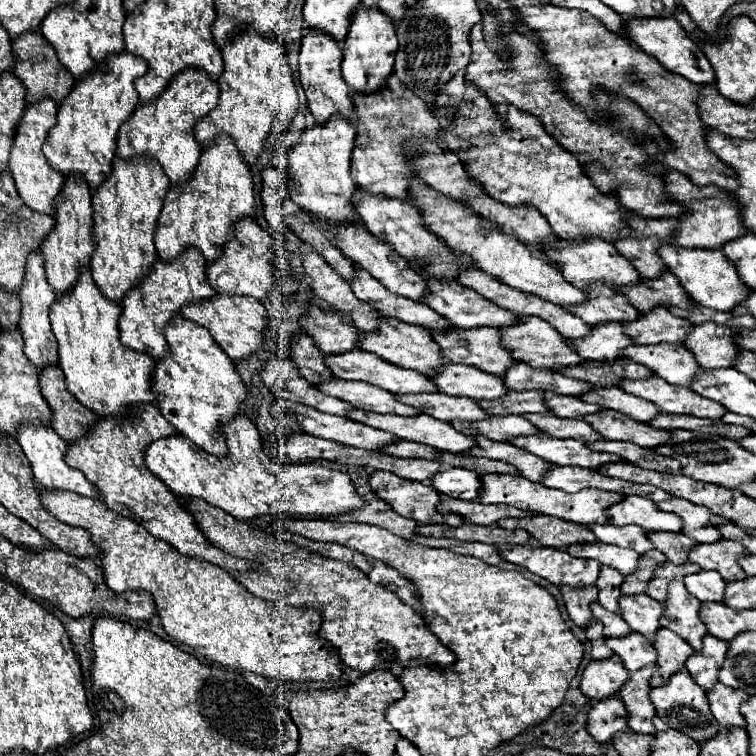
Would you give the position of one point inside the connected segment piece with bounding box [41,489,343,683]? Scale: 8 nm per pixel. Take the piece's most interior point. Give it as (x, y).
(201, 605)

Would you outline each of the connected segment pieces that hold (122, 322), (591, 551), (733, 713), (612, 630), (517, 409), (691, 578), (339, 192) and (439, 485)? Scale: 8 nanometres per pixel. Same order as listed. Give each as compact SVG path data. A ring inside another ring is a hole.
M183 255L179 263L155 263L153 271L137 285L133 291L129 291L123 299L123 313L119 319L119 333L121 333L121 343L133 351L145 353L153 359L163 359L169 357L169 345L165 339L165 329L167 323L171 323L185 305L197 303L197 301L207 301L217 295L217 291L209 285L207 281L207 261L203 255Z
M589 543L589 545L571 545L569 555L576 558L595 559L601 565L617 569L621 575L633 575L639 567L639 555L631 549L621 549L605 543Z
M719 683L715 691L707 693L707 699L711 705L711 713L715 715L721 727L745 727L745 719L739 711L741 703L749 699L745 691L737 691Z
M593 603L591 611L593 611L595 619L605 625L605 631L603 631L605 637L625 637L631 633L629 625L623 621L623 617L619 613L611 613L611 611L603 609L599 603Z
M511 391L507 399L499 399L499 403L479 403L489 415L511 415L511 413L551 413L545 405L543 391Z
M699 571L695 575L687 575L683 581L687 591L695 595L701 603L723 603L725 597L725 581L717 571Z
M331 119L323 127L307 129L299 143L289 151L289 195L319 221L329 223L353 223L355 205L353 195L357 191L351 175L351 153L355 147L355 125L347 119Z
M449 469L441 471L441 475L435 475L433 487L449 497L475 501L483 493L481 477L471 469Z

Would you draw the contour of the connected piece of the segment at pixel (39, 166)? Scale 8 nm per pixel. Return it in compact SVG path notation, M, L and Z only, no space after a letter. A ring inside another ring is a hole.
M45 99L43 103L35 103L35 107L27 107L23 113L23 119L17 127L17 137L13 141L11 159L9 159L9 169L11 169L11 175L15 179L15 185L17 185L21 199L33 211L39 211L45 215L55 215L53 203L55 203L55 197L61 193L63 183L65 183L65 177L47 165L47 159L41 151L49 131L55 127L55 119L57 119L57 105L51 103L51 99Z

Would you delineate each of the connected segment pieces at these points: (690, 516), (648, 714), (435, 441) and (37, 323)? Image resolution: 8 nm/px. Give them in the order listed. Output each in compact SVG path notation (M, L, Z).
M673 497L669 501L661 501L657 505L663 511L671 511L671 513L679 515L683 519L683 533L687 537L695 539L697 543L717 543L717 541L721 541L719 531L715 531L715 527L709 523L709 517L713 513L707 507L689 503L689 501L679 499L679 497Z
M649 664L641 668L639 671L631 673L631 679L627 681L627 687L623 687L623 691L619 691L629 715L631 715L631 729L637 733L649 733L655 735L655 725L653 725L653 717L655 717L655 707L651 705L649 699L649 679L651 678L651 670L658 668L656 664Z
M355 409L355 411L351 411L349 419L365 423L375 429L391 431L393 435L397 435L399 439L405 439L405 441L431 445L439 451L465 453L477 445L475 439L459 433L451 423L431 419L429 415L423 415L423 413L417 417L399 417L399 415L379 415L379 413Z
M35 251L29 255L27 261L27 271L25 271L25 281L23 281L23 289L19 293L23 311L21 311L21 321L19 321L19 331L25 339L25 355L27 359L37 367L37 369L45 369L47 365L57 365L59 361L59 353L57 353L57 339L51 331L49 325L49 311L53 301L57 299L55 291L49 287L47 277L45 277L45 269L43 269L43 255L41 251Z

